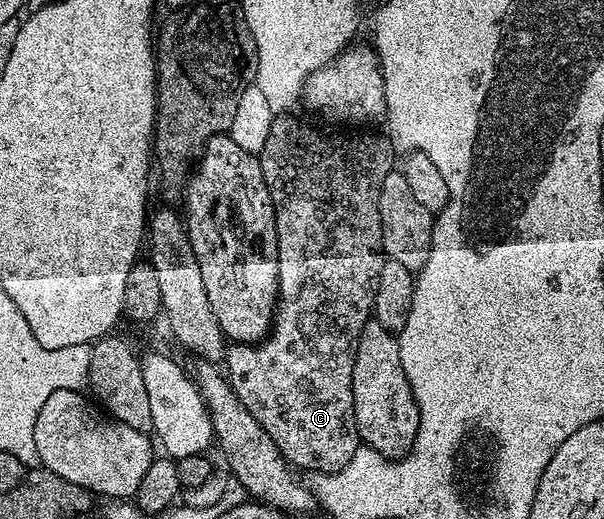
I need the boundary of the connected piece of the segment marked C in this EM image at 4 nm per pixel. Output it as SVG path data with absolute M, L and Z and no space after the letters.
M276 114L272 117L270 134L266 138L266 146L258 154L262 174L266 178L266 186L270 190L272 205L276 207L276 233L278 234L278 286L280 298L276 301L276 314L272 317L272 331L257 344L227 345L222 361L226 375L234 394L238 394L238 402L250 410L250 414L270 434L274 446L283 454L293 469L311 474L314 472L337 472L354 458L354 450L362 447L362 441L354 422L354 390L352 389L352 367L356 361L356 337L370 322L372 307L378 290L378 274L384 261L384 243L382 242L382 218L380 217L380 191L382 182L393 171L397 149L387 135L375 136L372 130L344 130L348 132L323 132L312 124L292 116L296 114Z

